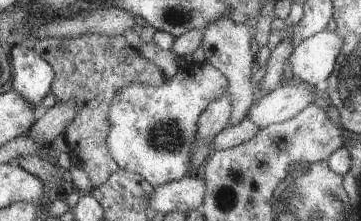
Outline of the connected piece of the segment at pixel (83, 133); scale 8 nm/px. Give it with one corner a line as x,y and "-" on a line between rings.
84,34
78,38
45,38
32,45
54,68
54,95
58,101
75,100
79,104
78,116
69,123
64,134
93,187
101,186
120,169
111,157
106,140
111,132
110,107
115,94
135,82
159,87
165,83
164,73
129,45
124,36

